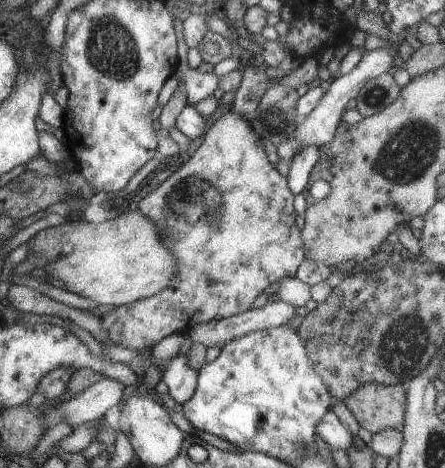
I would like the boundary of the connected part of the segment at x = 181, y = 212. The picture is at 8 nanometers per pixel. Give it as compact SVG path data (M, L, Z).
M230 110L218 117L204 133L194 155L138 202L136 211L152 221L160 243L172 255L176 271L168 285L156 295L95 315L108 341L138 353L146 347L151 349L171 334L187 334L194 325L220 321L247 311L263 289L286 275L293 277L305 259L304 243L295 225L293 196L285 177L270 165L249 120Z

